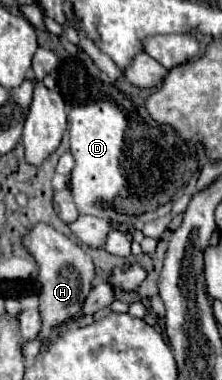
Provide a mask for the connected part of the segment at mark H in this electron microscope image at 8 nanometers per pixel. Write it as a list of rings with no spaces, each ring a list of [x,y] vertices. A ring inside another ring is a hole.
[[[37,223],[23,239],[23,245],[35,255],[39,263],[39,281],[41,281],[41,293],[39,293],[39,315],[41,315],[41,331],[39,337],[47,339],[51,331],[63,323],[73,321],[81,309],[83,303],[93,287],[95,279],[95,265],[91,257],[69,237],[55,231],[51,225]]]

